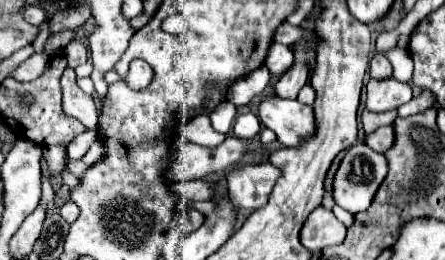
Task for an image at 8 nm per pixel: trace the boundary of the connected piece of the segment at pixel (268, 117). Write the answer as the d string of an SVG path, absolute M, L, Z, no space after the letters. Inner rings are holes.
M269 95L259 103L257 115L261 125L275 131L277 141L285 147L299 145L301 137L315 129L313 107L303 105L297 99Z

